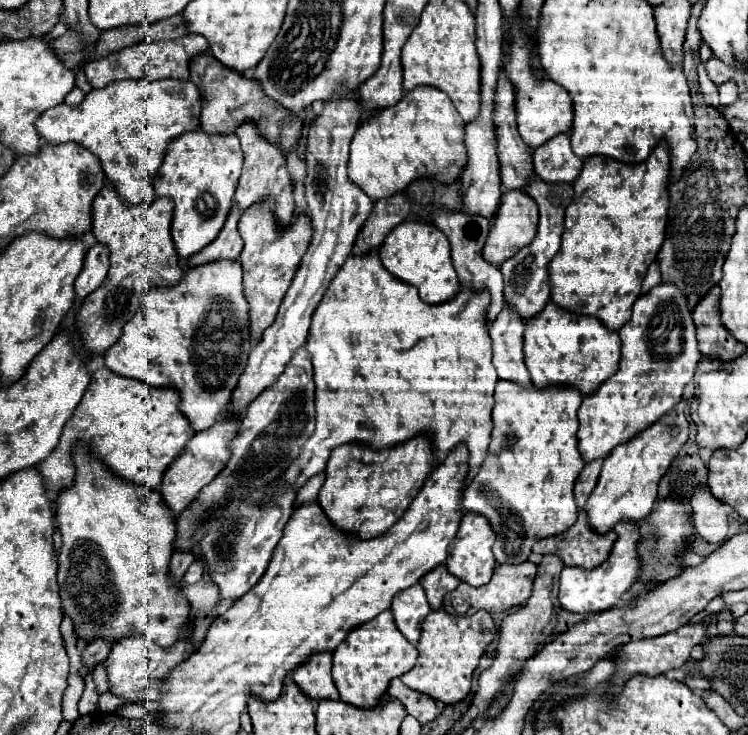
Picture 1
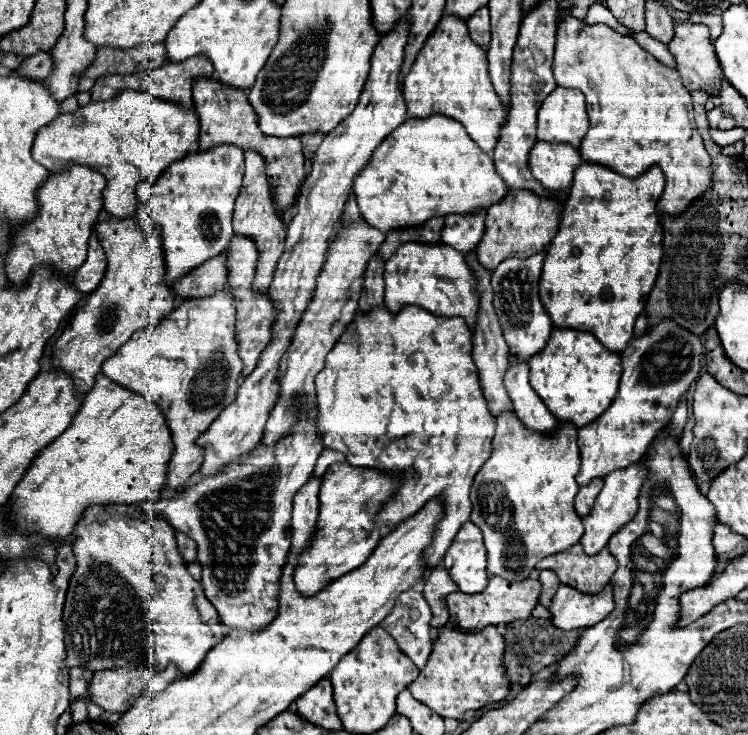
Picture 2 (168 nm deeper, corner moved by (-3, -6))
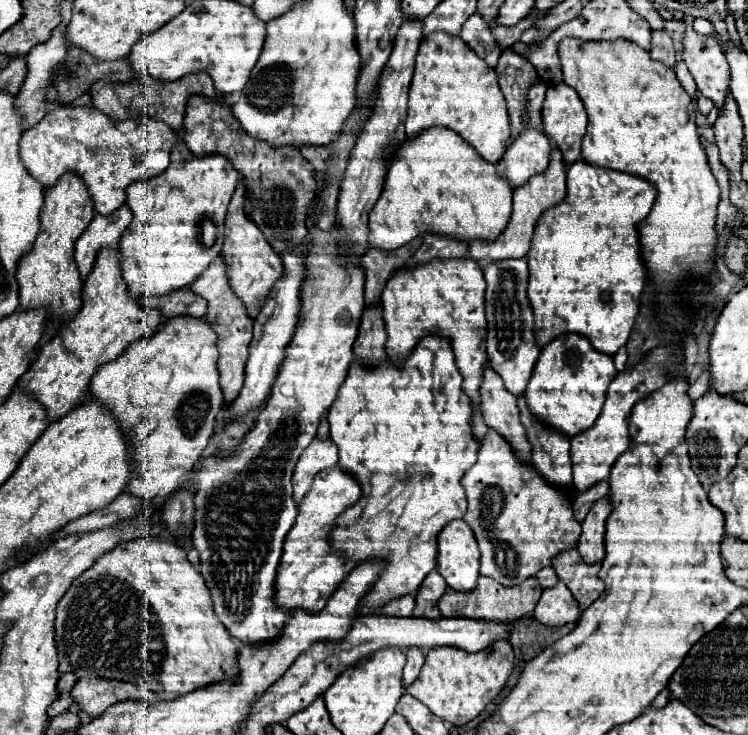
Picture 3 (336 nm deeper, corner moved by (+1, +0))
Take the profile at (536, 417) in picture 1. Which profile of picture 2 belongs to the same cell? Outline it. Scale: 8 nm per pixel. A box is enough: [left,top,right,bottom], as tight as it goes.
[471,410,583,582]

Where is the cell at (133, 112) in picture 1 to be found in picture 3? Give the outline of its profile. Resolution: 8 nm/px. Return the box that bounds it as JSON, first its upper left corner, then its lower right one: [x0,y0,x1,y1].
[19,106,179,214]

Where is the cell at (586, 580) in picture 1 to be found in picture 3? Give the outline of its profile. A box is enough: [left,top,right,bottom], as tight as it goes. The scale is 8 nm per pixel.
[533,580,579,626]

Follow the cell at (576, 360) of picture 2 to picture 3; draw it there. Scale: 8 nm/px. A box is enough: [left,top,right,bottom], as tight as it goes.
[525,334,617,438]

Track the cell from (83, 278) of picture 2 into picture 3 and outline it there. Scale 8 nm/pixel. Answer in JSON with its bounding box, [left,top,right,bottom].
[75,204,133,278]

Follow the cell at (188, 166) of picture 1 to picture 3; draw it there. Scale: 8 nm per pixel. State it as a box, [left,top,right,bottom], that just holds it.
[121,156,241,296]

